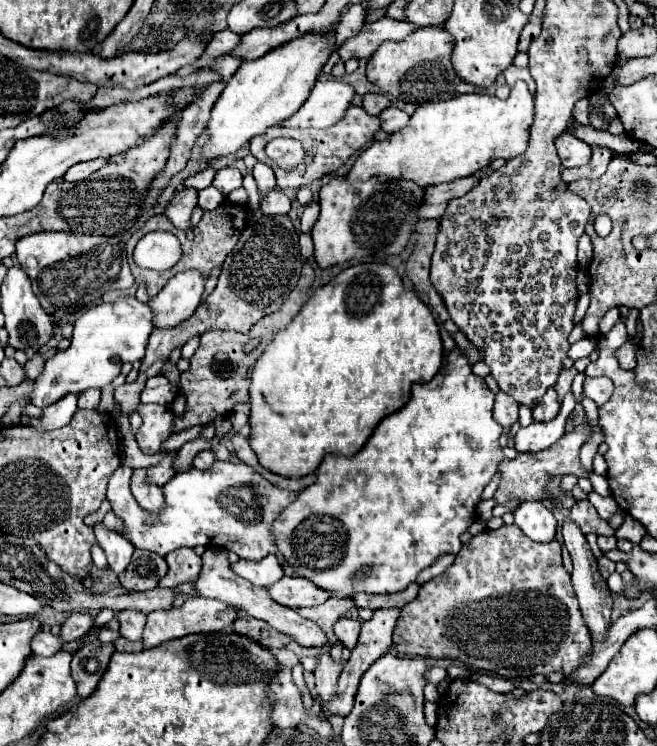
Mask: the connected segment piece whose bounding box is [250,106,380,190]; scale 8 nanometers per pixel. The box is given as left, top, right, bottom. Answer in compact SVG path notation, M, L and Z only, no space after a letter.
M350 106L344 120L338 122L336 126L332 126L326 134L322 134L318 146L316 146L316 140L312 138L312 130L300 130L300 128L286 128L286 126L278 126L278 128L272 128L268 130L266 134L262 136L256 136L254 140L250 140L250 152L252 156L258 160L258 162L264 162L264 164L270 164L268 156L264 154L264 146L272 140L272 138L278 138L278 136L288 136L288 138L298 138L302 142L302 146L306 148L306 154L308 154L308 160L304 160L304 168L294 168L290 172L284 172L284 170L276 170L276 178L278 178L278 188L280 190L288 190L288 188L302 188L326 174L332 174L336 172L358 148L362 148L364 144L372 142L374 140L374 134L378 132L378 124L380 124L380 118L378 116L370 116L364 108L358 108L358 106Z

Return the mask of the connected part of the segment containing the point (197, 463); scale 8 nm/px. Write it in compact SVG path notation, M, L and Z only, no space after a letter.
M204 450L204 452L196 454L196 458L194 458L194 468L198 468L198 470L208 470L208 468L212 468L214 462L216 462L214 452L212 452L212 450Z

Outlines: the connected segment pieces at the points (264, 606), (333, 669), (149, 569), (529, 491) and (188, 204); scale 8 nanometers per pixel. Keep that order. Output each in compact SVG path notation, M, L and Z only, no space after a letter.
M208 548L204 554L202 554L202 572L200 572L200 578L196 580L196 590L200 596L206 596L206 598L216 598L216 600L222 600L238 610L242 610L244 614L250 614L254 618L260 618L264 620L266 624L270 624L272 628L276 628L278 632L284 632L288 636L292 636L298 644L302 646L314 646L314 648L322 648L328 644L328 638L326 638L326 632L322 628L318 628L316 622L308 620L308 618L302 618L296 610L292 608L286 608L286 606L280 606L276 604L266 588L258 588L254 584L250 584L248 580L240 578L236 572L232 572L232 566L228 562L228 554L226 550L220 550L220 548Z
M330 654L318 656L320 664L314 670L316 676L316 692L320 696L320 706L328 704L336 696L336 686L338 686L338 676L340 676L340 666L334 664Z
M136 548L130 566L126 568L126 572L118 576L118 580L128 590L144 592L144 590L156 588L160 578L166 576L166 572L168 572L168 566L160 554L152 554L150 550Z
M586 418L582 424L576 424L572 430L568 430L564 434L564 438L560 438L560 442L556 442L556 446L550 446L548 450L540 450L536 454L518 454L514 460L504 458L498 468L502 472L502 480L494 494L494 500L498 500L498 504L502 504L510 498L518 498L520 502L542 500L542 498L546 498L546 484L548 484L550 476L558 476L558 474L586 476L586 472L582 470L582 466L578 462L578 452L592 438L592 434L594 434L592 424Z
M188 188L188 190L182 190L182 192L174 194L170 204L164 208L164 216L168 216L168 220L176 228L180 228L188 238L192 238L190 214L192 214L196 202L198 202L198 192L194 188Z

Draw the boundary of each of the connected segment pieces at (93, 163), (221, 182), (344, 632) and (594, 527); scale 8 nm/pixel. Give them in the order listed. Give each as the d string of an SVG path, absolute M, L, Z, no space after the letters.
M96 158L96 160L88 160L88 162L78 162L74 164L66 174L64 180L68 182L76 182L76 180L86 180L90 174L94 174L96 170L104 168L108 164L108 158Z
M226 166L226 168L222 168L222 170L216 172L212 186L216 186L224 196L228 196L232 190L236 190L236 188L242 186L242 174L234 166Z
M340 618L334 626L334 634L348 650L354 650L360 634L360 622L352 618Z
M578 500L572 510L570 518L580 526L584 534L596 534L596 536L612 536L614 530L606 520L600 518L596 508L590 504L590 500Z

